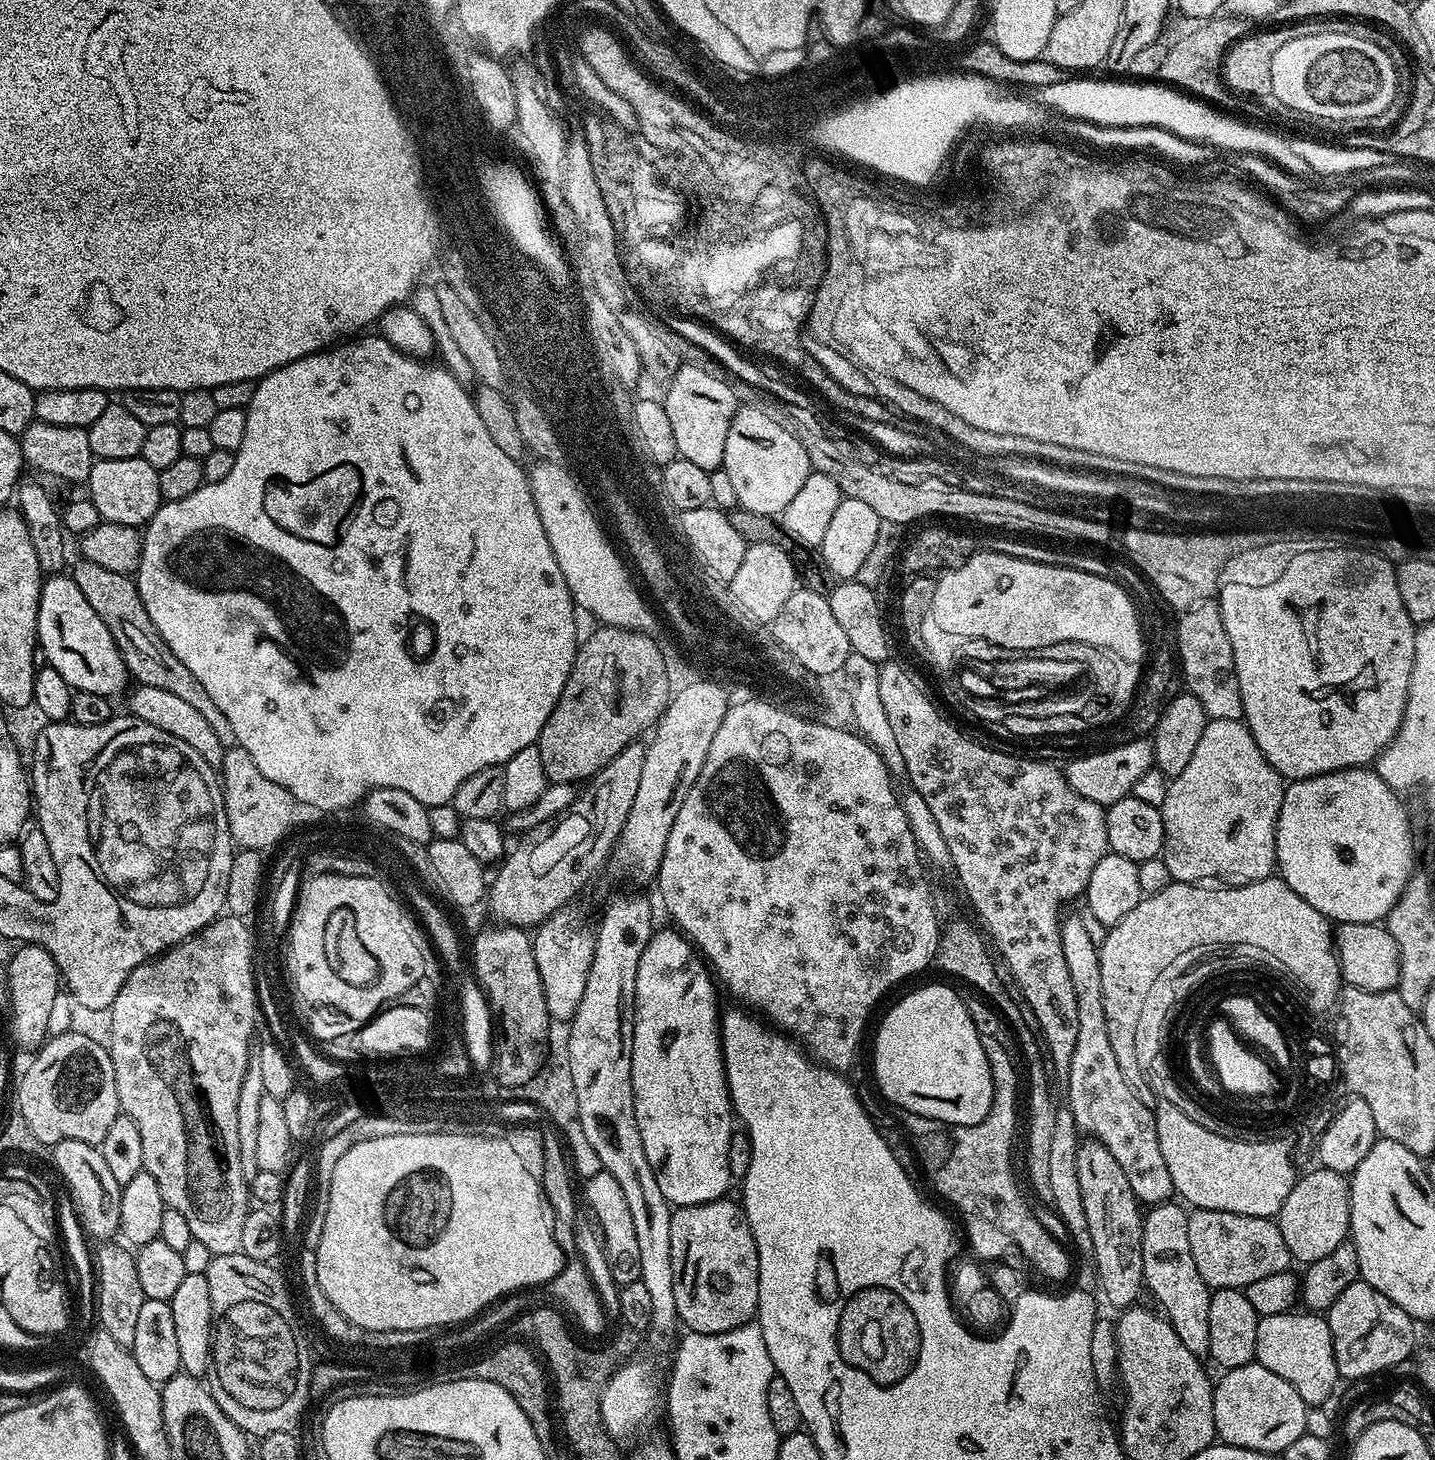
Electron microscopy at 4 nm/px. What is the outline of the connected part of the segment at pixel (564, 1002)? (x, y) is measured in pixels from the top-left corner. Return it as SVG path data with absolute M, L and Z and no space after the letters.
M576 906L560 908L535 929L531 941L549 1017L553 1021L571 1021L572 1015L578 1010L578 1002L582 1002L582 990L586 990L586 974L590 974L590 962L594 958L596 933L593 925L584 921L583 914Z

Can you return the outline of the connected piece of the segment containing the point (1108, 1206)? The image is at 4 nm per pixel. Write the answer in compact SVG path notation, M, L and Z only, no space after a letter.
M1089 1139L1078 1148L1078 1186L1082 1186L1082 1206L1086 1206L1086 1222L1090 1226L1090 1238L1094 1238L1091 1259L1094 1261L1094 1276L1100 1280L1100 1288L1104 1296L1116 1307L1116 1310L1131 1308L1137 1303L1140 1288L1145 1287L1142 1270L1142 1205L1130 1190L1130 1182L1126 1182L1126 1174L1122 1174L1122 1166L1097 1140Z

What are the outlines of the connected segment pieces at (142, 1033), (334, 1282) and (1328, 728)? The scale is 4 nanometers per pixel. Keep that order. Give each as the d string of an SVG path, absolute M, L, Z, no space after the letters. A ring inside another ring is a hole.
M221 915L213 920L211 924L206 925L201 932L186 937L181 944L176 944L168 951L153 956L145 964L139 964L126 978L122 990L118 990L118 998L114 998L110 1009L112 1021L108 1024L108 1040L106 1039L106 1047L112 1056L114 1082L118 1086L118 1102L120 1103L121 1113L129 1116L138 1126L138 1134L142 1134L144 1171L152 1175L154 1182L158 1182L158 1190L162 1190L165 1205L178 1210L178 1214L182 1214L182 1218L186 1218L187 1224L190 1225L190 1234L193 1240L202 1242L202 1246L206 1246L206 1250L210 1250L213 1256L225 1256L240 1251L242 1226L246 1226L246 1218L250 1211L250 1188L242 1174L238 1126L242 1115L241 1109L239 1110L240 1091L244 1088L244 1075L248 1072L248 1039L251 1038L252 1030L256 1026L256 1018L258 1020L258 1001L256 978L253 972L254 932L253 929L248 929L244 924L247 923L239 916ZM162 1050L188 1050L188 1200L186 1200L186 1194L184 1194L184 1134L182 1134L180 1114L178 1114L178 1108L176 1108L174 1098L170 1096L168 1088L162 1084L162 1080L148 1066L148 1062L162 1062Z
M430 1133L430 1134L394 1134L390 1137L378 1137L373 1140L358 1142L350 1150L347 1150L338 1160L333 1168L333 1180L330 1182L329 1209L326 1213L326 1222L322 1226L322 1242L318 1242L318 1250L314 1259L317 1262L316 1282L324 1291L326 1298L334 1304L342 1315L350 1323L356 1323L366 1331L381 1330L382 1324L432 1324L438 1318L455 1318L455 1316L468 1316L468 1311L483 1313L489 1306L495 1305L501 1298L515 1293L517 1290L529 1289L533 1286L547 1285L551 1280L564 1269L565 1254L555 1241L555 1234L552 1230L552 1220L540 1181L535 1180L533 1175L526 1170L525 1164L514 1154L513 1148L509 1146L504 1138L500 1136L472 1135L470 1133Z
M1326 547L1307 551L1289 567L1283 579L1266 588L1229 587L1223 585L1218 592L1222 614L1222 626L1230 638L1230 650L1234 650L1234 670L1238 674L1238 690L1242 694L1244 723L1248 725L1258 750L1274 766L1285 781L1305 780L1327 772L1341 772L1347 768L1363 768L1371 765L1383 748L1395 738L1398 726L1406 710L1411 670L1414 666L1415 636L1417 625L1413 624L1406 606L1402 606L1402 594L1398 594L1397 565L1377 551L1363 547Z

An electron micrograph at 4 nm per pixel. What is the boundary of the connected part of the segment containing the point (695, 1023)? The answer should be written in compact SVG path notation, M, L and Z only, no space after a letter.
M653 931L638 961L638 982L634 994L632 1089L638 1134L642 1134L646 1162L650 1162L650 1170L654 1170L654 1178L658 1178L658 1186L669 1204L685 1208L721 1199L727 1193L724 1191L728 1184L733 1183L727 1166L727 1151L734 1133L734 1113L720 1045L722 1012L716 1009L717 985L713 973L694 951L693 945L679 931L671 931Z

